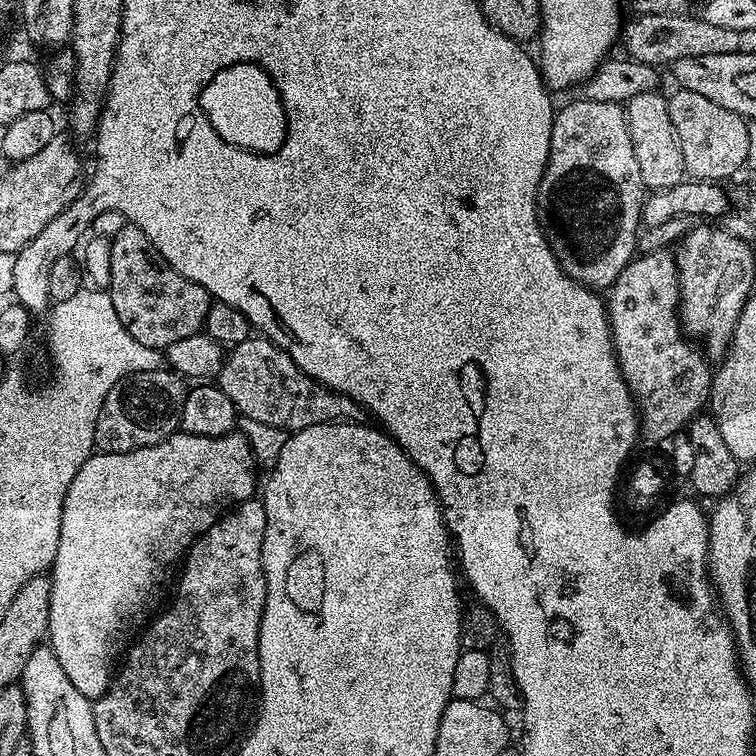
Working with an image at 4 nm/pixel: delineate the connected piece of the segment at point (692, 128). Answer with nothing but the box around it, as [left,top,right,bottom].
[668,88,750,182]

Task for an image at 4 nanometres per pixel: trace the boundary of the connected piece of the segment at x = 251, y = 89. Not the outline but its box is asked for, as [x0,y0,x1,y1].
[200,62,288,156]

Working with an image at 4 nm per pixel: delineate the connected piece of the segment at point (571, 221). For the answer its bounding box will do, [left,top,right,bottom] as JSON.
[536,98,645,290]

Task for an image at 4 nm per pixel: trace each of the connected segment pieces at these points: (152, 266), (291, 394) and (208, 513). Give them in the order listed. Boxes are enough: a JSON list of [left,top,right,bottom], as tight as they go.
[[106,222,214,350],[218,334,365,434],[47,430,257,702]]

